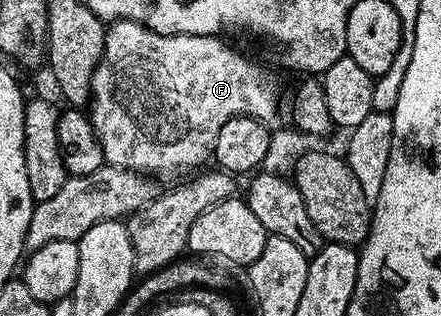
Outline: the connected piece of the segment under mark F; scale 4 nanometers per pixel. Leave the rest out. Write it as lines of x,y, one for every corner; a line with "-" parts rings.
115,21
107,28
102,58
92,75
88,106
105,164
147,175
170,173
189,163
190,149
194,153
209,150
228,119
251,117
274,127
278,121
278,89
273,79
224,42
222,37
156,35
135,21

